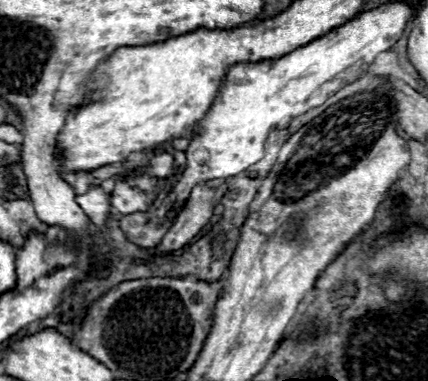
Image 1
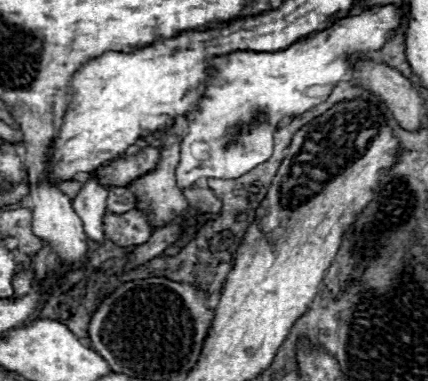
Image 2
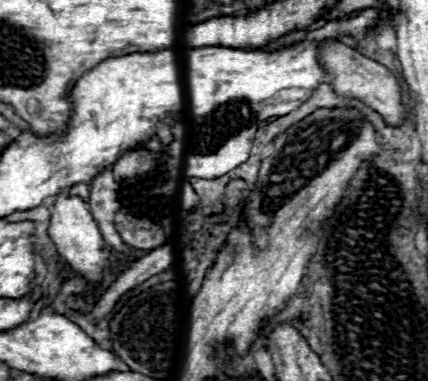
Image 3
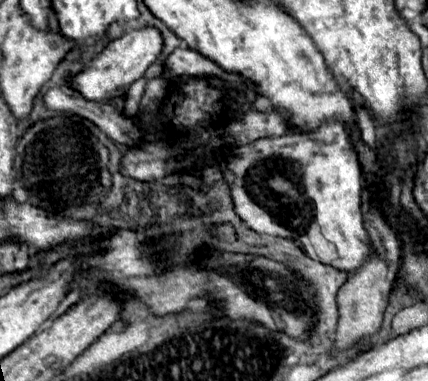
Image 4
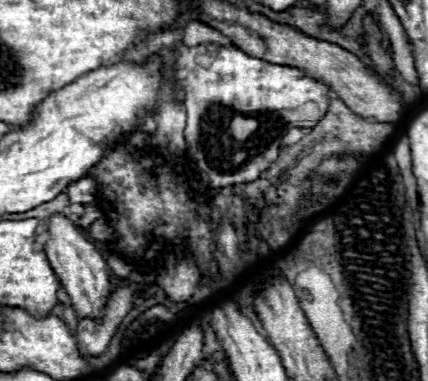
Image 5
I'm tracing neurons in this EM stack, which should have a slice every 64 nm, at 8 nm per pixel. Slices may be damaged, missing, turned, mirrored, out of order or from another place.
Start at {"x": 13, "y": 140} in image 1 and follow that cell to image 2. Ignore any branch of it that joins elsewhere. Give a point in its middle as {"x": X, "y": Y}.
{"x": 0, "y": 129}

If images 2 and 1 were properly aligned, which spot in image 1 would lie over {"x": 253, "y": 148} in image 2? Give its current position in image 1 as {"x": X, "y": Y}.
{"x": 249, "y": 153}

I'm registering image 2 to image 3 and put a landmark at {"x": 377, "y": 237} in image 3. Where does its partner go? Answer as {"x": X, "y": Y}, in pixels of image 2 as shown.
{"x": 395, "y": 239}

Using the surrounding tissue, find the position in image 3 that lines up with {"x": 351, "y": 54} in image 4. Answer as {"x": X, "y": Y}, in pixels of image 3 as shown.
{"x": 143, "y": 25}

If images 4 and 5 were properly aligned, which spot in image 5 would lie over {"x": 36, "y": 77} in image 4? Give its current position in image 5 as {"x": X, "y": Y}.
{"x": 69, "y": 348}

